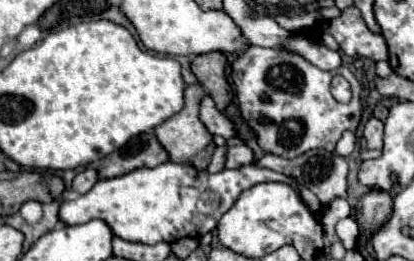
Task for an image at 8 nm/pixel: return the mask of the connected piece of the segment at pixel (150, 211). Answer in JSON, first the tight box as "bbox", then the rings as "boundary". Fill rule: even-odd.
{"bbox":[59,163,299,245],"boundary":[[[161,163],[153,169],[135,169],[133,173],[125,173],[113,179],[99,179],[91,191],[79,195],[73,201],[61,203],[59,221],[63,225],[81,225],[91,219],[101,219],[109,225],[113,235],[133,243],[155,245],[161,241],[177,241],[181,237],[199,239],[203,233],[213,231],[225,211],[231,209],[233,203],[241,195],[243,189],[249,189],[263,181],[279,181],[291,185],[297,193],[299,187],[293,179],[281,173],[273,173],[269,169],[261,169],[255,165],[245,165],[241,169],[223,169],[217,175],[209,175],[207,171],[197,171],[189,165],[177,163]],[[199,197],[201,197],[201,217],[199,217]]]}

